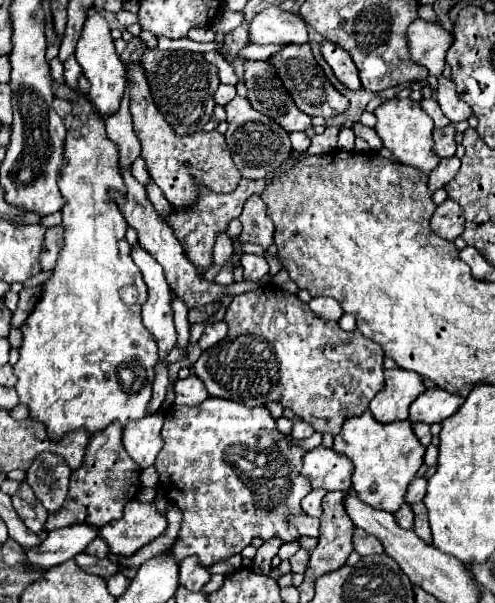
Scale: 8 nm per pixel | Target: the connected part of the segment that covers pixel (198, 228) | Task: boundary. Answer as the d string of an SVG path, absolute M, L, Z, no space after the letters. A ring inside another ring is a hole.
M292 154L274 174L270 174L270 176L266 176L266 178L260 178L260 180L242 178L240 184L238 184L238 188L236 188L234 192L230 192L230 194L214 194L214 192L202 188L194 210L188 210L188 212L172 212L166 222L168 222L168 226L174 230L174 234L178 236L178 240L182 242L188 260L190 260L192 264L200 266L200 268L208 268L208 266L212 264L212 246L214 246L216 234L222 232L222 230L226 230L226 226L228 226L228 222L230 222L232 218L238 218L238 216L240 216L242 206L244 206L244 202L248 200L248 196L252 196L252 194L262 194L262 192L266 190L266 186L270 184L270 180L272 180L274 176L278 176L280 172L284 172L284 170L288 172L294 162L296 162L296 154Z

